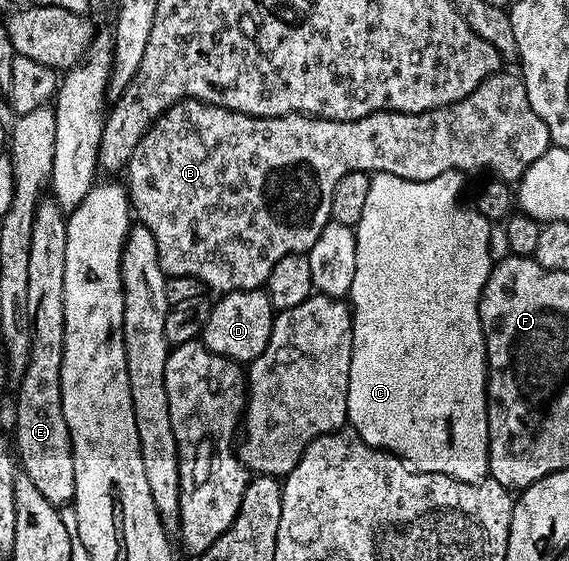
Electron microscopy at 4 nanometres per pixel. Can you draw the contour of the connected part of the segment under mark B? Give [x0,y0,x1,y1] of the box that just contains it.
[126,71,550,294]

